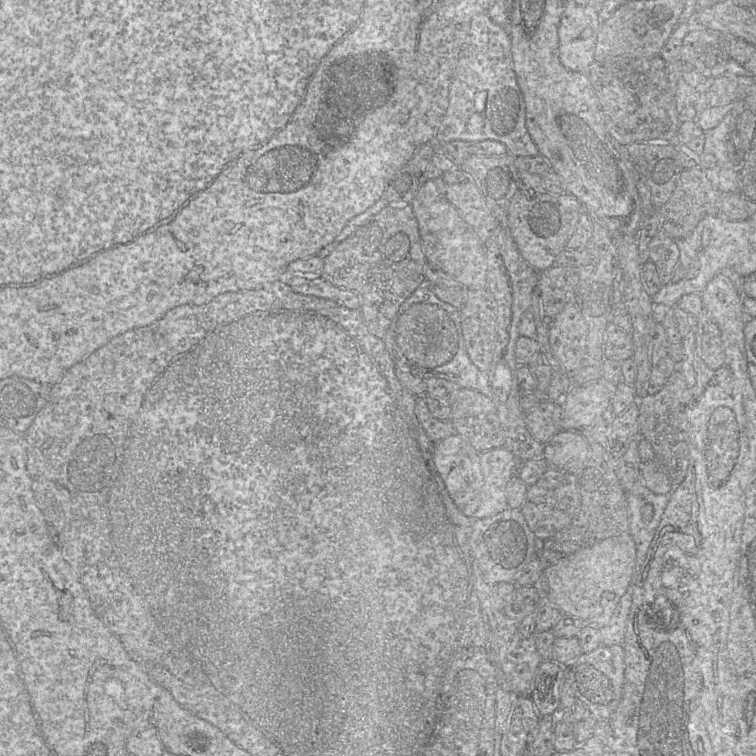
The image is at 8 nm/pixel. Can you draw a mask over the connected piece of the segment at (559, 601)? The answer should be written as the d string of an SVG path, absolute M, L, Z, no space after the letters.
M630 532L609 537L567 556L544 570L543 575L549 586L547 600L563 613L572 614L580 618L585 624L599 628L605 627L610 622L621 597L626 593L632 582L636 558L636 544Z

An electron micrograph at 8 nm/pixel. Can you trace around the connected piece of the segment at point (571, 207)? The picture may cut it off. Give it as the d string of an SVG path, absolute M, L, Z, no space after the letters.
M520 191L515 194L509 208L509 228L525 261L540 272L554 266L583 211L582 204L569 193L534 195Z

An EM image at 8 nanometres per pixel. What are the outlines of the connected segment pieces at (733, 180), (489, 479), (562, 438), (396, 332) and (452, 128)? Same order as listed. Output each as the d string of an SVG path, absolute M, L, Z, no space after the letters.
M740 109L735 114L728 114L715 128L705 131L704 150L699 156L699 168L705 171L713 186L721 193L739 192L741 187L739 174L727 152L727 143L731 133L734 131L739 113Z
M504 447L480 454L483 475L482 502L471 516L474 520L492 517L508 509L506 486L518 474L523 462Z
M560 430L544 444L543 458L550 467L575 473L591 458L591 445L578 431Z
M428 283L418 287L404 301L383 340L396 368L424 380L443 378L492 398L489 373L477 368L467 353L460 309L440 300Z
M488 13L475 16L462 45L449 90L449 105L437 130L436 141L462 140L476 143L495 140L507 146L515 157L533 157L539 150L526 128L525 103L512 66L511 40L508 31L495 23Z

